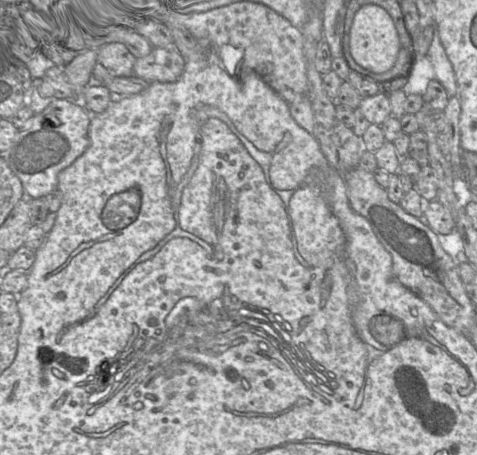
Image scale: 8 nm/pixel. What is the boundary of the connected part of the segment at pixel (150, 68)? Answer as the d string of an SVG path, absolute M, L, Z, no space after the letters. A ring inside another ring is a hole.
M151 47L149 54L136 58L136 77L151 82L175 82L184 70L185 60L173 47Z

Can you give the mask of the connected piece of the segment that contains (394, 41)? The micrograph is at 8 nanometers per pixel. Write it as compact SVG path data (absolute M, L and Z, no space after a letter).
M366 4L355 14L349 34L350 53L362 68L376 74L389 71L399 52L399 37L389 13L376 4Z

